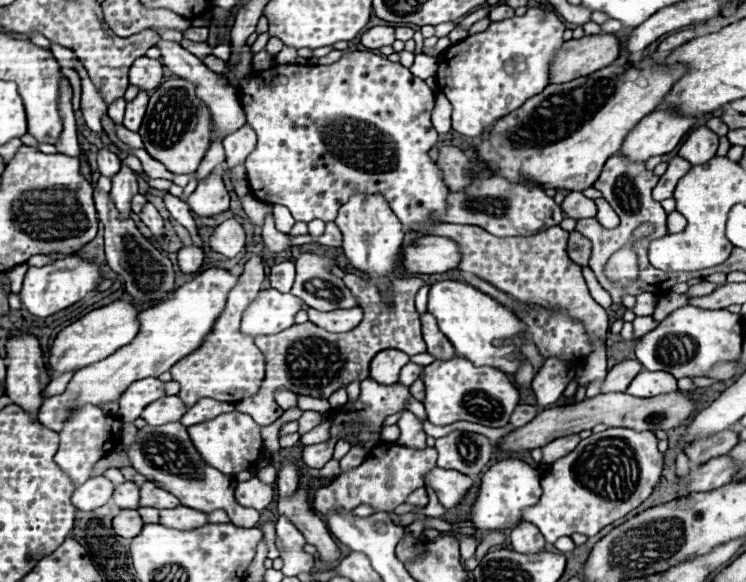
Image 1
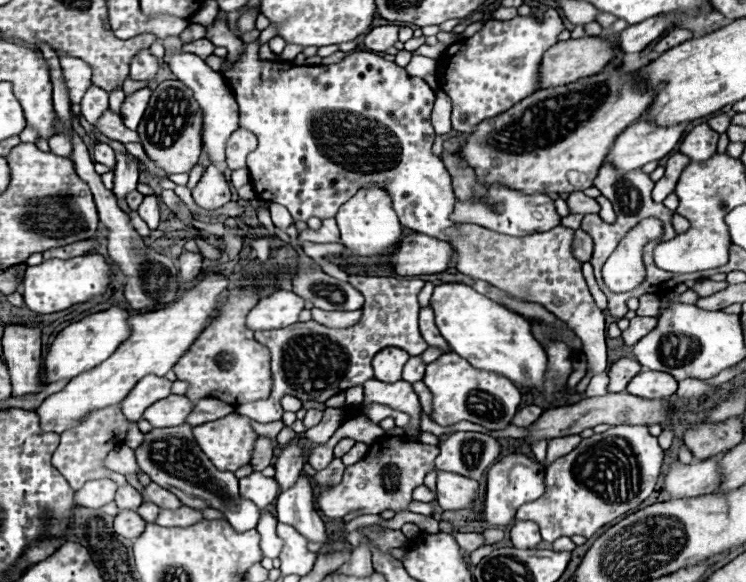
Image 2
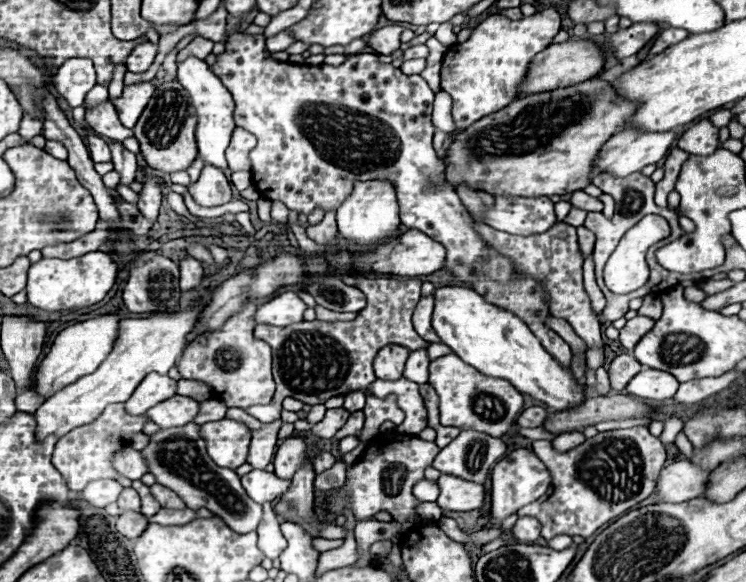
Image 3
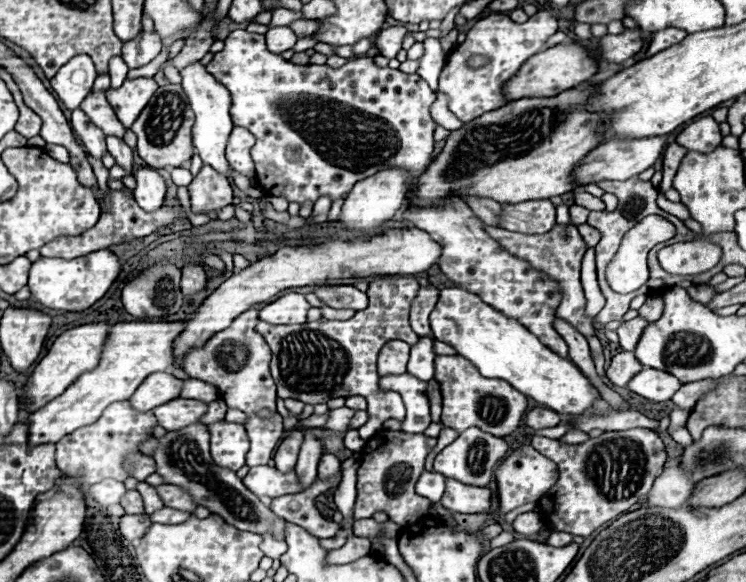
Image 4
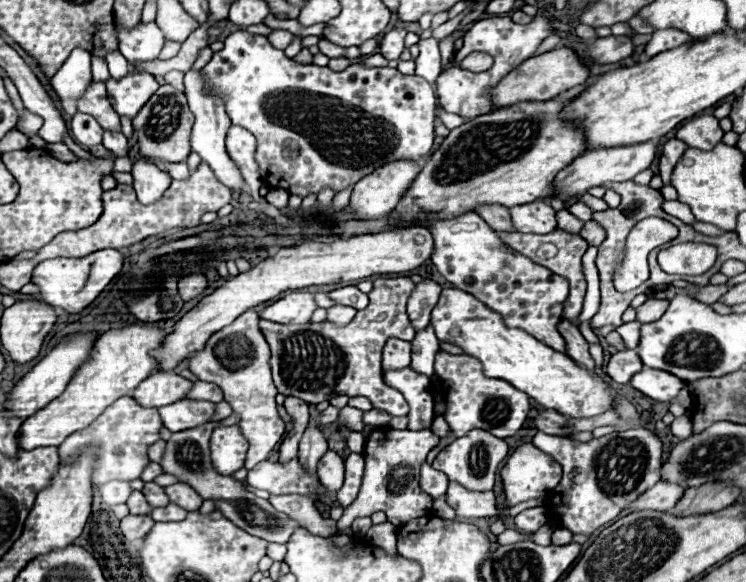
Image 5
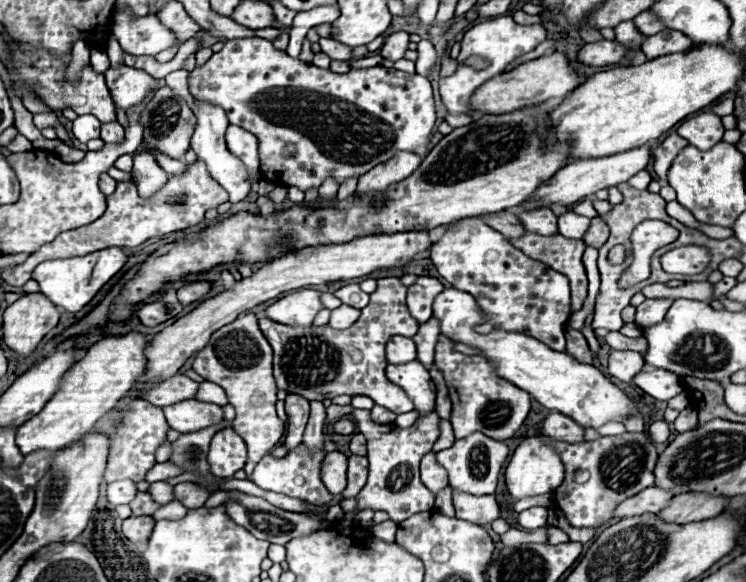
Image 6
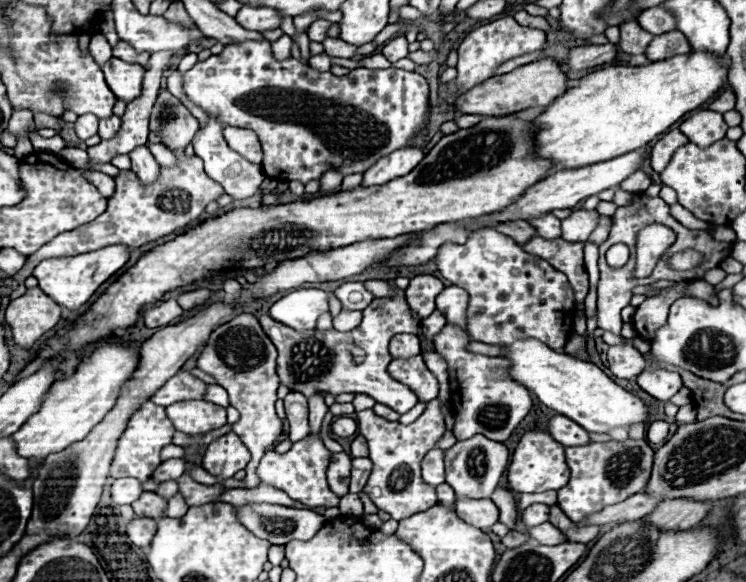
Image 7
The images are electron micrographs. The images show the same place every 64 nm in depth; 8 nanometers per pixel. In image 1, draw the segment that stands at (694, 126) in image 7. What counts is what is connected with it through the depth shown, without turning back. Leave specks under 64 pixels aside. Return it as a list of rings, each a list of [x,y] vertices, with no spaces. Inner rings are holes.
[[[700,126],[680,146],[678,156],[688,160],[692,166],[698,166],[698,164],[706,164],[708,160],[712,160],[716,156],[716,148],[718,148],[718,136],[706,126]]]

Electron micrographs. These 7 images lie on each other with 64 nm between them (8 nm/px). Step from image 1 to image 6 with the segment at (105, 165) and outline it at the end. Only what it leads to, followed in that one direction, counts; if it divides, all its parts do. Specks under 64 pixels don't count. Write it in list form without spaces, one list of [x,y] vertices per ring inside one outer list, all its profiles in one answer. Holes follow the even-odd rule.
[[[84,114],[84,116],[78,116],[74,120],[74,126],[72,126],[72,132],[74,132],[74,138],[78,138],[80,142],[90,142],[90,140],[96,140],[98,138],[98,132],[100,132],[100,122],[96,120],[96,116],[90,116],[90,114]]]

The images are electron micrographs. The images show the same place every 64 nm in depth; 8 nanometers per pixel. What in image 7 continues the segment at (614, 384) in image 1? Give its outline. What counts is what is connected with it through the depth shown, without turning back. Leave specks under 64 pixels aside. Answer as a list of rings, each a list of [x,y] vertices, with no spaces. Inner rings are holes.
[[[622,344],[622,346],[610,346],[608,350],[608,368],[614,376],[630,380],[636,378],[646,366],[644,356],[632,348],[630,344]]]

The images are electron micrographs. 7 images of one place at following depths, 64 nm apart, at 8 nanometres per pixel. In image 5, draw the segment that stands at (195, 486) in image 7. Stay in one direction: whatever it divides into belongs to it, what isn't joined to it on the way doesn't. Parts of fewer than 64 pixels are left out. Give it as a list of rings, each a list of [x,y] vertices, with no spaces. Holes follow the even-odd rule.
[[[176,483],[164,489],[172,504],[176,504],[176,506],[188,510],[188,512],[198,510],[200,504],[202,504],[202,498],[188,484]]]

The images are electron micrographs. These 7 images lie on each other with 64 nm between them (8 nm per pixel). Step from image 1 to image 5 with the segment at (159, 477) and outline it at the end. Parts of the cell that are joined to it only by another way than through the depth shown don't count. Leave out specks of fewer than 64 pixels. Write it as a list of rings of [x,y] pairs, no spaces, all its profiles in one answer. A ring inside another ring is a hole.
[[[214,422],[204,424],[202,428],[190,428],[190,432],[176,432],[170,436],[170,440],[166,440],[166,448],[160,460],[160,466],[166,474],[176,476],[180,482],[190,484],[204,500],[214,500],[216,510],[220,510],[230,522],[234,522],[238,528],[264,538],[268,542],[278,542],[278,544],[286,544],[288,538],[292,536],[294,528],[298,528],[300,524],[290,520],[286,514],[276,512],[268,500],[262,500],[258,496],[254,496],[252,492],[248,492],[244,488],[244,484],[240,480],[236,480],[234,476],[222,476],[216,472],[216,468],[212,466],[210,460],[210,434],[212,434]]]

